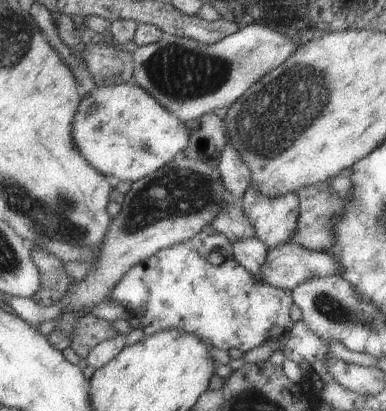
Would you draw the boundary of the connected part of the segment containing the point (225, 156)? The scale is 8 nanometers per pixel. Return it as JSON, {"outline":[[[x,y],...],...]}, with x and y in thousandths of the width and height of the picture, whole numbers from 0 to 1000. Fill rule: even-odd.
{"outline":[[[588,345],[573,367],[560,416],[575,450],[622,499],[622,487],[648,450],[648,418],[642,404],[635,404],[635,397],[617,382],[617,370]]]}

